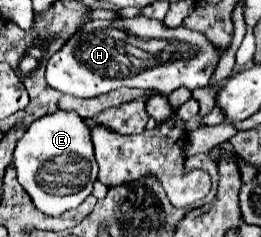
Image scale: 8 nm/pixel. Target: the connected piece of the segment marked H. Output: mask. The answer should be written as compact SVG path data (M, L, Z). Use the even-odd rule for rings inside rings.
M122 18L118 22L92 20L82 26L82 30L68 40L46 66L46 82L50 88L70 94L76 98L94 98L118 88L142 88L158 90L160 94L170 94L176 88L202 88L210 82L222 50L212 46L212 42L196 30L186 26L166 28L164 22L154 18ZM136 40L166 40L168 42L168 64L160 64L160 56L146 54L132 44Z

